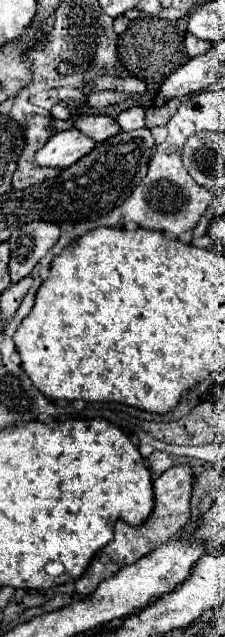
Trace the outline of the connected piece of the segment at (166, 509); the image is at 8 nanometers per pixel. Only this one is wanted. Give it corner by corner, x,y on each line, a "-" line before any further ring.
179,465
179,467
171,467
165,473
161,473
155,481
155,509
153,515
141,525
141,527
131,527
123,521
117,521
115,525
115,537
113,541
109,541
89,563
89,567
85,569
85,573
75,581
75,589
81,595
91,595
97,585
115,575
123,565
131,565
137,559
145,557
147,553
151,553
153,549
161,547
165,541
169,541
179,529
183,529
187,525
187,521
191,519
191,493
193,493
193,485
195,485
195,475
191,465

